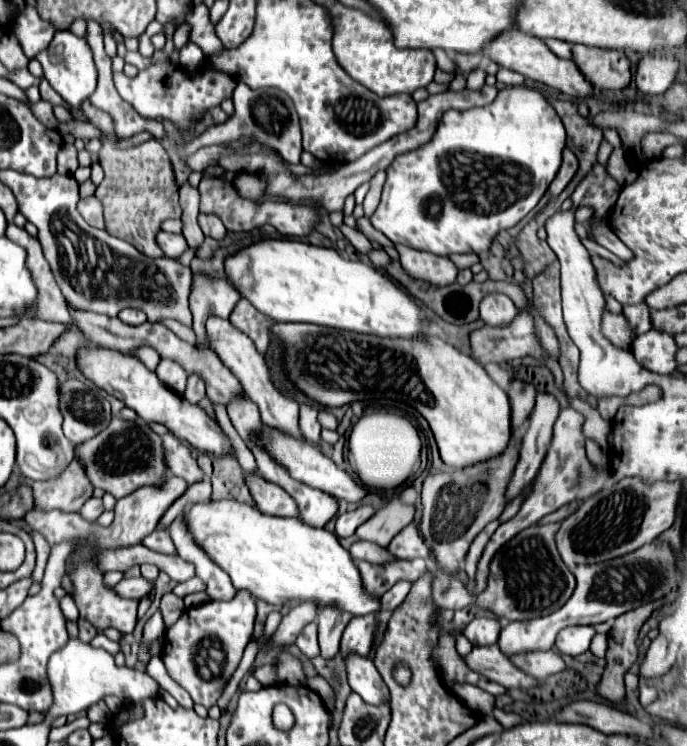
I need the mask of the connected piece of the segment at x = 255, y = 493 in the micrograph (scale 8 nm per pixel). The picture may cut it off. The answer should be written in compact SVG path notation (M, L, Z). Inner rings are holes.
M245 472L245 484L263 514L271 516L297 516L297 504L293 498L277 484L267 482L257 472Z

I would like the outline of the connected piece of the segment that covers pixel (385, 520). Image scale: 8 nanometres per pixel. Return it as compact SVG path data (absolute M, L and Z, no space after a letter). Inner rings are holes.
M393 498L385 508L377 510L369 522L357 528L357 536L361 540L375 542L379 546L387 546L397 532L401 532L415 518L415 506L403 504L401 498Z

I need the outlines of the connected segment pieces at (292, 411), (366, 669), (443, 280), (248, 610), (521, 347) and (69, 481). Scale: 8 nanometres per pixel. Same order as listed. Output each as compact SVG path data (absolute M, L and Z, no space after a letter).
M209 316L207 318L207 344L209 344L209 348L213 352L217 352L221 362L237 376L237 380L241 382L245 394L257 404L257 408L261 412L261 420L267 426L279 428L283 432L289 432L295 438L301 438L301 432L299 432L299 406L297 406L297 402L289 400L287 396L277 392L277 388L275 388L275 384L273 384L273 380L269 376L265 358L257 352L255 344L249 340L249 336L239 332L237 328L233 328L233 324L229 320L223 320L223 318L217 318L217 316Z
M351 654L345 660L345 666L347 666L347 682L351 690L361 694L365 702L377 706L389 698L389 690L385 688L385 682L381 680L381 674L377 672L371 658Z
M397 246L401 266L405 272L409 272L411 278L423 280L435 286L445 286L453 284L457 276L457 266L445 258L445 256L435 256L431 252L421 252L409 246Z
M237 592L231 602L211 600L201 608L189 608L165 632L163 662L169 676L179 682L193 698L195 704L211 708L217 704L223 688L227 686L227 652L243 654L251 640L255 622L255 598L249 592Z
M519 314L511 326L505 328L491 328L483 326L469 334L471 342L471 356L477 358L481 364L503 364L513 358L533 356L541 358L547 352L541 348L535 336L535 324L529 314Z
M73 460L57 478L33 482L33 496L35 508L79 512L81 506L93 496L93 486L85 474L81 460Z

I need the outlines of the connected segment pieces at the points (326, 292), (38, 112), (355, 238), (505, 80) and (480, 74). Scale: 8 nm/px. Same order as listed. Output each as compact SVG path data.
M261 240L225 258L227 280L261 314L277 322L311 322L375 336L409 338L421 332L415 300L371 264L341 258L333 248L299 240Z
M41 100L41 102L37 102L37 104L29 104L29 102L23 102L31 112L33 112L33 116L41 122L41 124L45 124L47 128L57 128L59 126L59 122L57 122L57 118L53 116L53 106L49 104L49 102L45 102L45 100Z
M341 226L341 232L351 240L351 244L355 246L355 250L359 250L361 254L369 254L371 250L373 250L373 246L371 246L371 242L363 236L363 234L359 234L359 232L355 232L353 228L347 228L347 226Z
M499 68L497 72L497 82L505 84L505 86L521 86L523 84L523 76L513 72L513 70L505 70L505 68Z
M475 68L475 70L467 76L467 88L473 88L473 90L481 88L481 86L483 86L483 82L485 82L485 76L487 76L487 72L485 72L485 70Z

